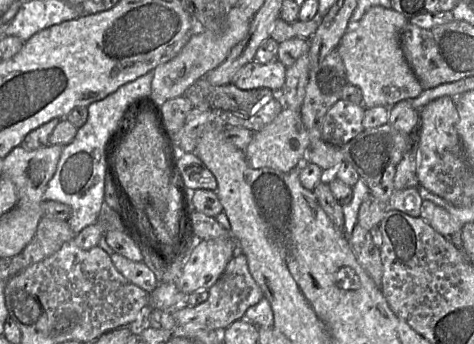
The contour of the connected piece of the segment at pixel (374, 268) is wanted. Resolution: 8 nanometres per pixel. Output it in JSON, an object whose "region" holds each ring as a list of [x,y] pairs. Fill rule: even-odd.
{"region":[[[358,223],[349,236],[350,246],[361,266],[372,278],[377,287],[382,287],[383,264],[380,250],[372,240],[368,230]]]}

